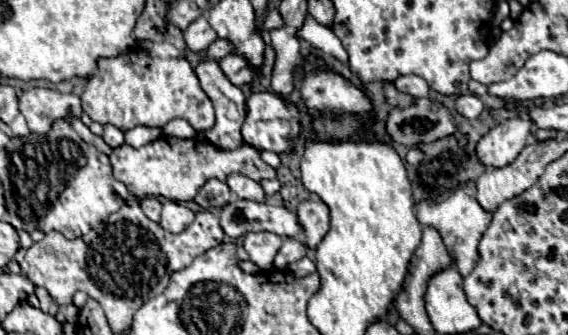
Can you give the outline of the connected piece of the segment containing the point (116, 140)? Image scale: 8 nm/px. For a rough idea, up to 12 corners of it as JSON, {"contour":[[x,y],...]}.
{"contour":[[105,126],[103,140],[111,148],[125,144],[123,132],[115,126]]}

